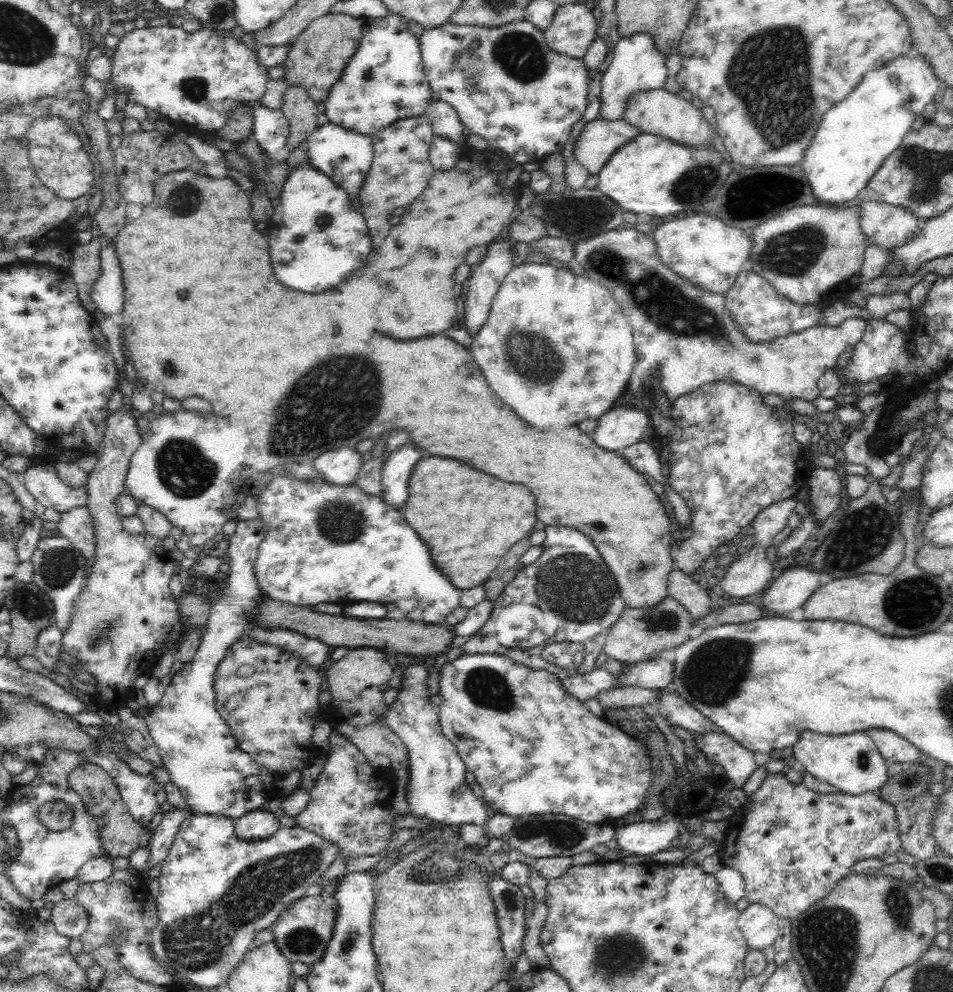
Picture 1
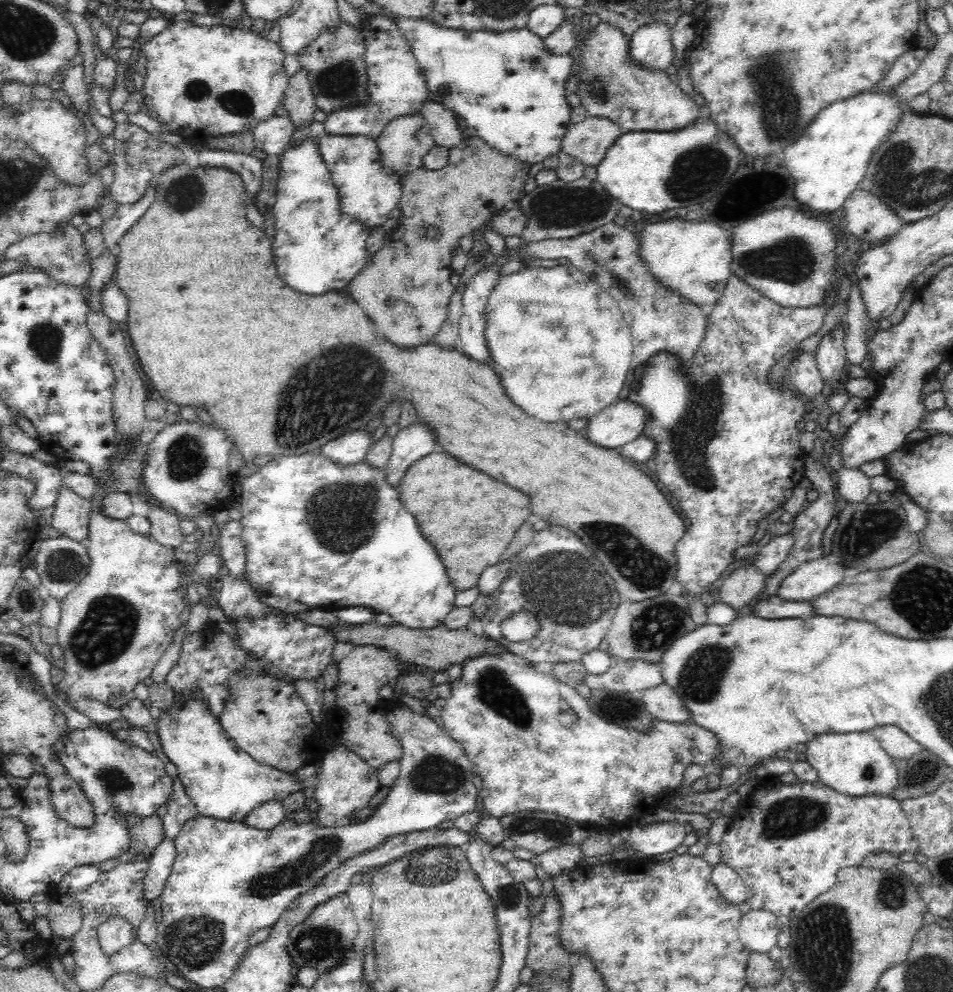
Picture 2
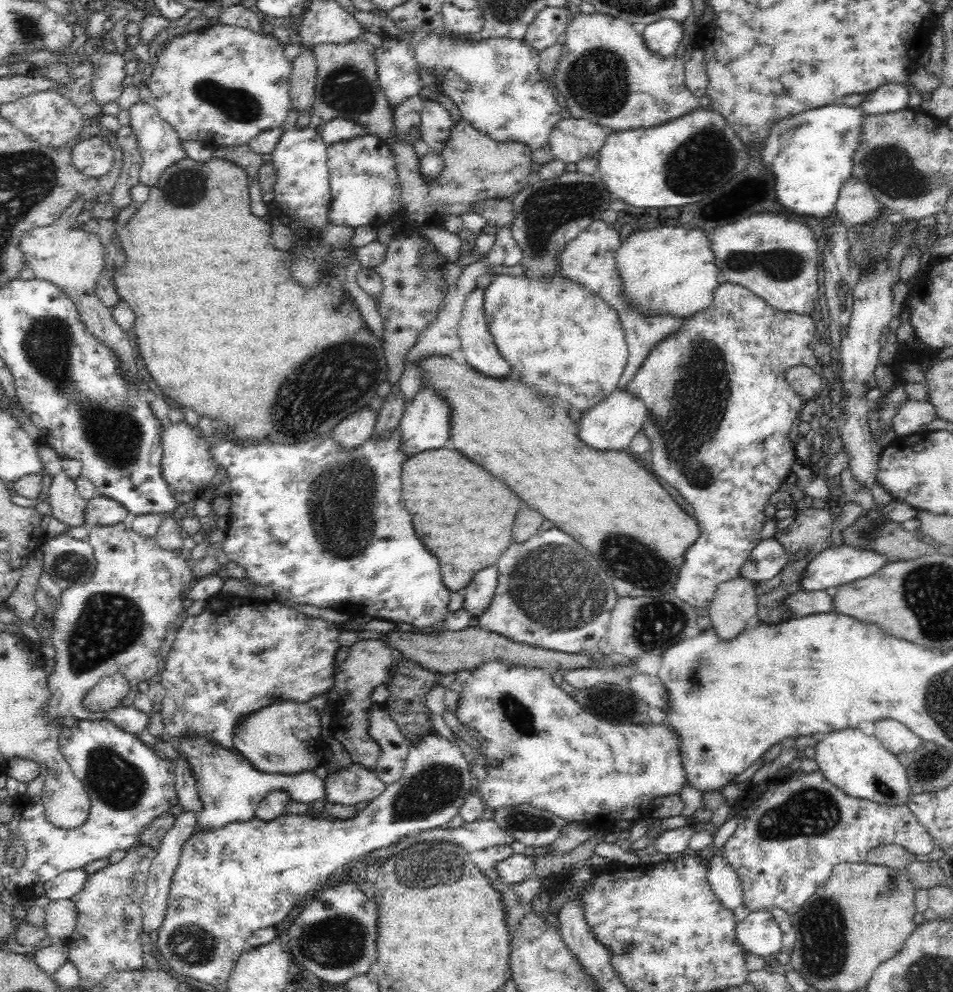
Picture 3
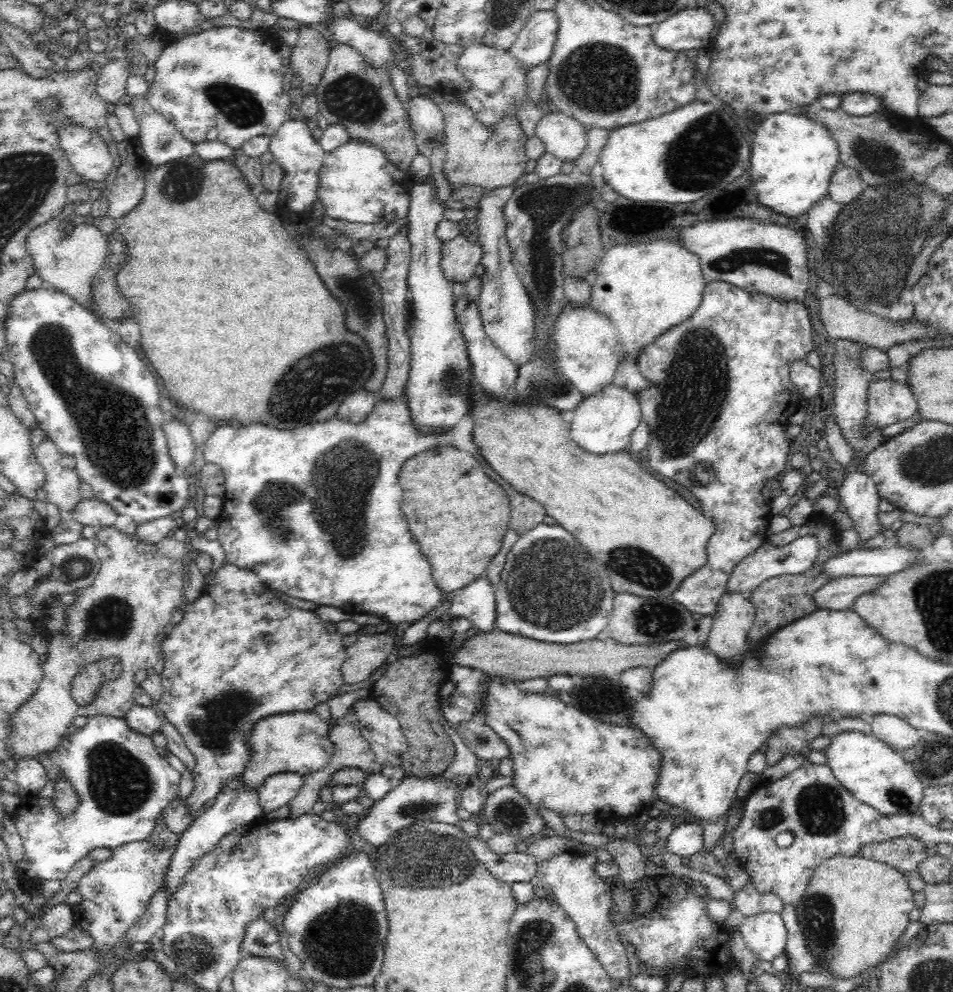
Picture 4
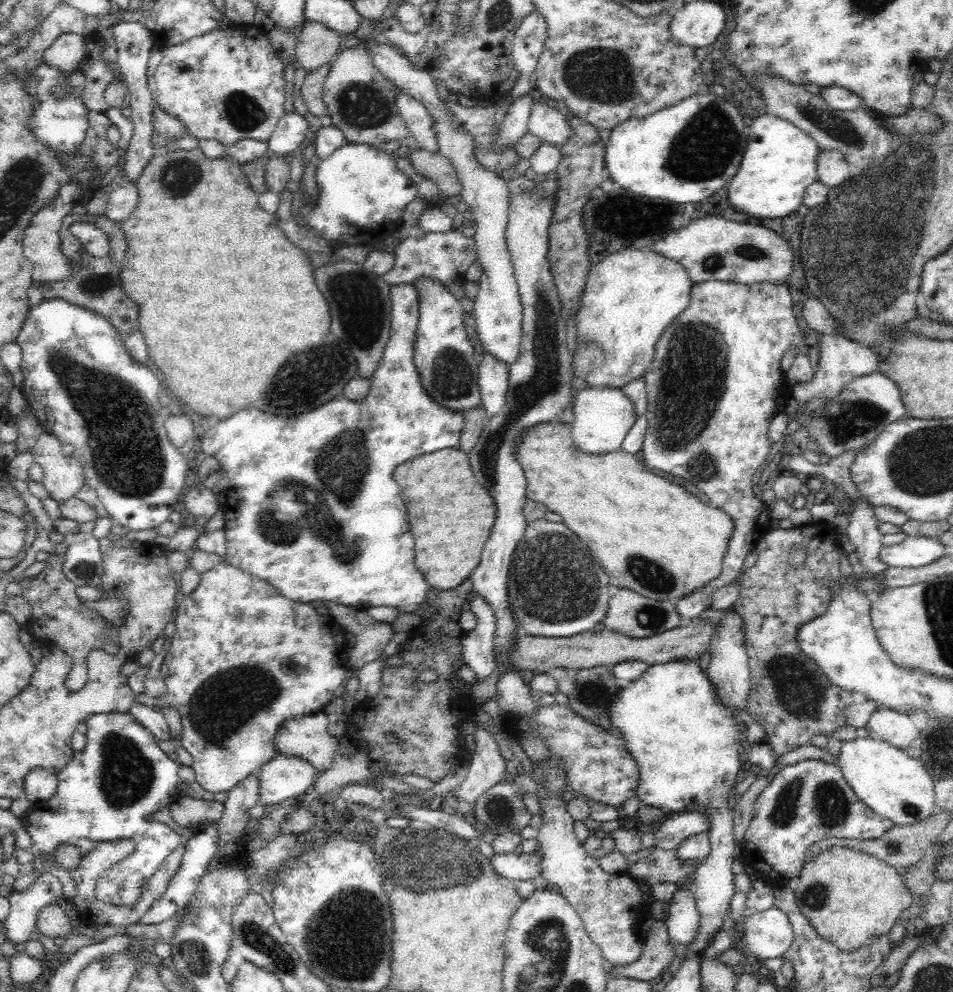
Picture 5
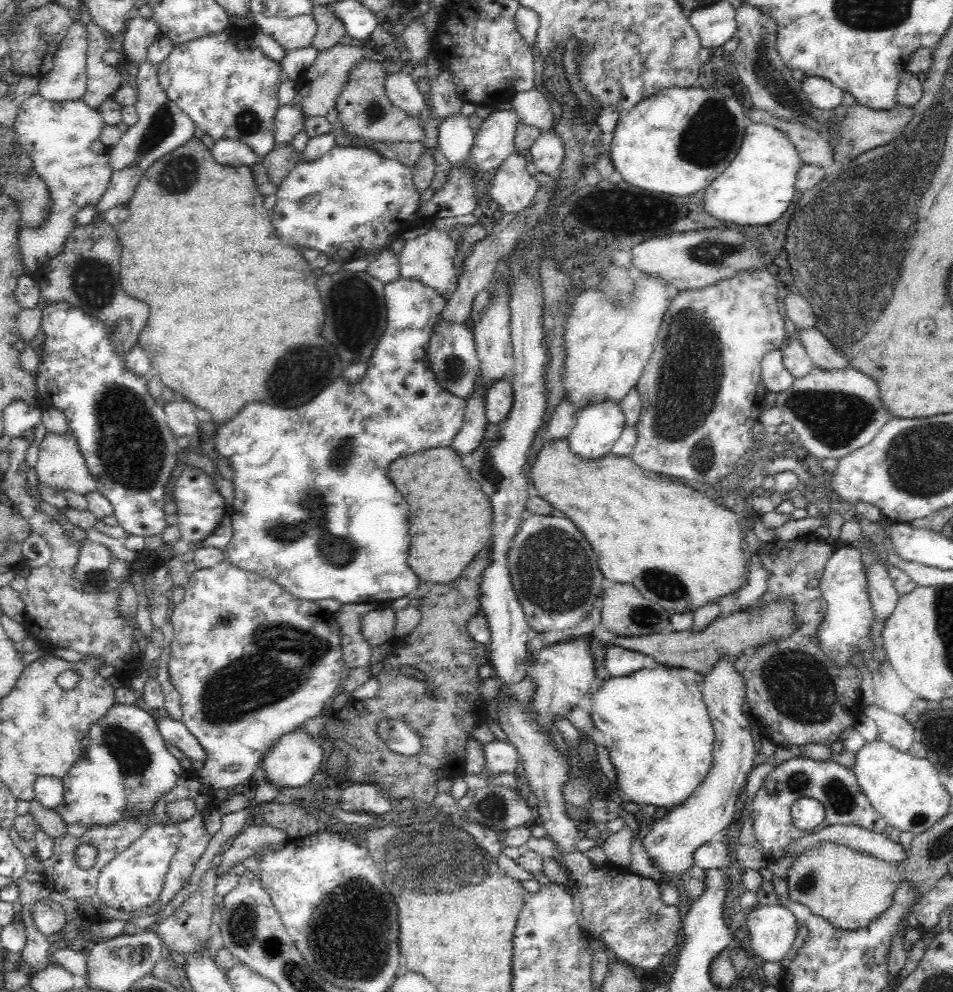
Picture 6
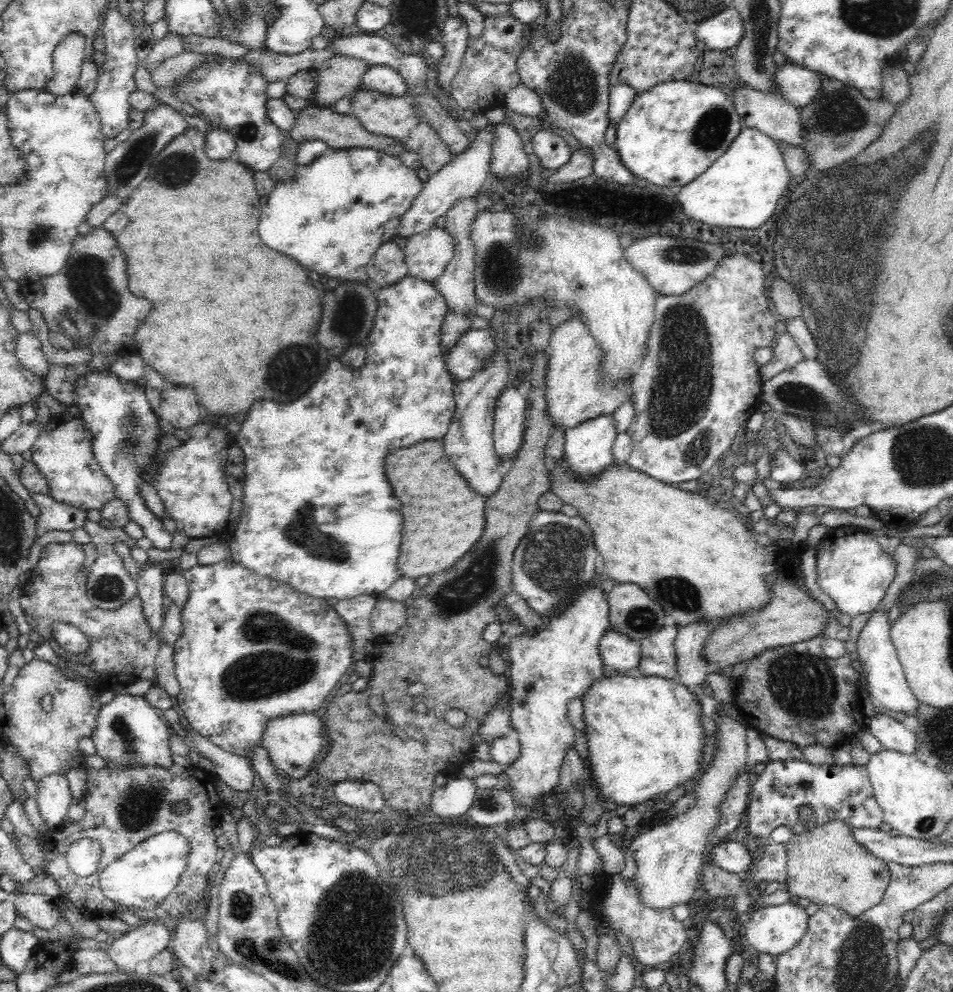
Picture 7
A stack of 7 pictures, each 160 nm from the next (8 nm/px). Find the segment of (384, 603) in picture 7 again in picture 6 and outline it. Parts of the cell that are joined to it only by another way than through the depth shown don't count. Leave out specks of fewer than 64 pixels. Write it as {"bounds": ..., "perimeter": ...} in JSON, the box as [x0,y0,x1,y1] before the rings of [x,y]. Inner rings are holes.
{"bounds":[358,604,395,648],"perimeter":[[[389,604],[364,612],[358,619],[360,619],[360,633],[364,635],[370,647],[374,648],[387,640],[394,639],[395,613]]]}

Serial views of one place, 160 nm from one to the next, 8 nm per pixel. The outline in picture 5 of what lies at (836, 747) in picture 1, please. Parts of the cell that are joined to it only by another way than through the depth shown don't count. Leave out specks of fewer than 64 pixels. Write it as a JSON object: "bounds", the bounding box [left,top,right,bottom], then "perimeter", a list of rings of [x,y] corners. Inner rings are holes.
{"bounds":[836,735,935,825],"perimeter":[[[873,735],[857,736],[849,741],[841,742],[836,764],[840,767],[842,775],[855,795],[878,816],[891,820],[895,825],[914,824],[934,813],[932,808],[934,808],[935,782],[924,769],[924,764],[920,760],[912,758],[908,752],[898,750],[889,742],[882,741]]]}

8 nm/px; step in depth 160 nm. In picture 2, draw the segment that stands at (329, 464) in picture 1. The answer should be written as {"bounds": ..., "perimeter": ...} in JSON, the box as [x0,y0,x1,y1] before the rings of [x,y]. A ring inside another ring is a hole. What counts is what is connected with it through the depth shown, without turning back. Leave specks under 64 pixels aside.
{"bounds":[320,429,372,466],"perimeter":[[[360,429],[358,432],[348,432],[348,434],[340,436],[338,440],[324,444],[324,448],[320,448],[320,450],[325,459],[330,460],[333,464],[354,466],[354,464],[364,462],[372,442],[372,436],[369,436],[366,430]]]}

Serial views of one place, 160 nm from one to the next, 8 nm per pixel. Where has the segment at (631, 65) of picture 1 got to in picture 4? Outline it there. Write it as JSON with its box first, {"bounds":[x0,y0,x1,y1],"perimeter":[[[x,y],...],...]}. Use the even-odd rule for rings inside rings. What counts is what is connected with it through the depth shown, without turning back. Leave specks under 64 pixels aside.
{"bounds":[652,4,714,52],"perimeter":[[[692,4],[653,28],[652,39],[657,47],[674,52],[693,48],[701,51],[710,45],[714,20],[705,8]]]}

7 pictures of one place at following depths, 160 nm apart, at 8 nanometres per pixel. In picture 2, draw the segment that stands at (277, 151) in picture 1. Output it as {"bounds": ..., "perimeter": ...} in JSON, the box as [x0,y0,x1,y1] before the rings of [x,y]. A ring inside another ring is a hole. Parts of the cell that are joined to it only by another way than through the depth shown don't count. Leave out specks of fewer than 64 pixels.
{"bounds":[253,114,294,156],"perimeter":[[[274,114],[254,126],[253,143],[268,156],[280,156],[288,148],[294,131],[289,117]]]}

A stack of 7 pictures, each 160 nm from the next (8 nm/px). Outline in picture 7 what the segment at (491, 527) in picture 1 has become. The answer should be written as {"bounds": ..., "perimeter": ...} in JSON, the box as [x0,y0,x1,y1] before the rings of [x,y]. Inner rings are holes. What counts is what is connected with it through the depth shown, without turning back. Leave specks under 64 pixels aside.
{"bounds":[386,440,488,580],"perimeter":[[[428,440],[410,448],[402,448],[388,456],[386,477],[396,492],[396,498],[402,498],[404,512],[404,530],[402,530],[402,546],[400,546],[400,574],[402,577],[416,580],[427,576],[432,578],[452,569],[452,566],[480,540],[484,534],[484,514],[488,496],[480,494],[469,487],[467,481],[458,473],[456,466],[446,456],[443,442]]]}

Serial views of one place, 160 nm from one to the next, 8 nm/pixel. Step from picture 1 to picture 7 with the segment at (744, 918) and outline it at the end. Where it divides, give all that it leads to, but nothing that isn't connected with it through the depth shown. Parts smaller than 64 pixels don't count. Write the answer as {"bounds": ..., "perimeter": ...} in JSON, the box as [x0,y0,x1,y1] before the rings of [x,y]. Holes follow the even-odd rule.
{"bounds":[741,903,811,956],"perimeter":[[[804,903],[767,906],[750,913],[750,920],[744,923],[741,941],[744,946],[754,948],[758,953],[776,956],[784,955],[801,939],[807,937],[808,924],[811,922],[804,909]]]}

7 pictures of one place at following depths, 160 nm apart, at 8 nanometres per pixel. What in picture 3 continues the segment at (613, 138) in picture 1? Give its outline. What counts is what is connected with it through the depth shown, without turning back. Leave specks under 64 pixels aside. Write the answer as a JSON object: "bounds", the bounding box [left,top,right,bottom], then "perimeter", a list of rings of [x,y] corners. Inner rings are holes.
{"bounds":[548,116,609,163],"perimeter":[[[570,116],[553,128],[548,146],[556,160],[577,163],[583,158],[598,156],[609,132],[604,126]]]}

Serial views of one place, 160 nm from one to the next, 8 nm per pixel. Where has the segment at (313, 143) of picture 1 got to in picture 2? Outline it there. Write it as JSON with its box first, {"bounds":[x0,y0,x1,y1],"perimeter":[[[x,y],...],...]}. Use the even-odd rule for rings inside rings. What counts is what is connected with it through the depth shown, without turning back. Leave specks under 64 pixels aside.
{"bounds":[316,134,402,229],"perimeter":[[[324,134],[316,138],[316,143],[338,189],[340,210],[344,215],[357,218],[369,229],[381,226],[396,214],[402,189],[396,175],[386,175],[382,171],[376,139],[362,135]]]}

